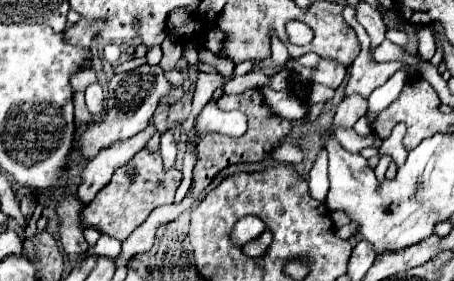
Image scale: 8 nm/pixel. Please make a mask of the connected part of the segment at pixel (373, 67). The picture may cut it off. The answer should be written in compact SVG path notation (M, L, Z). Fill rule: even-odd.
M362 44L362 46L364 48L360 50L360 54L354 60L352 70L350 70L350 80L346 84L346 96L356 92L356 94L362 94L364 98L368 98L374 88L382 86L394 72L398 72L402 66L406 66L406 62L402 62L402 60L374 62L366 44Z

